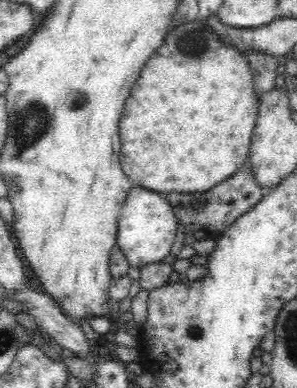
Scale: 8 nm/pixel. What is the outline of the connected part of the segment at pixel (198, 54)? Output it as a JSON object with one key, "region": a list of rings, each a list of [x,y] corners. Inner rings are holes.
{"region":[[[195,19],[195,21],[187,21],[187,23],[169,27],[161,47],[147,60],[147,63],[144,63],[140,76],[133,84],[129,97],[125,101],[122,117],[118,124],[121,143],[120,164],[129,180],[133,185],[136,184],[165,195],[170,192],[191,194],[209,192],[209,189],[212,189],[217,183],[231,178],[235,171],[248,161],[252,133],[260,104],[260,98],[254,91],[254,79],[245,54],[236,47],[221,41],[221,38],[206,24],[205,19]]]}

